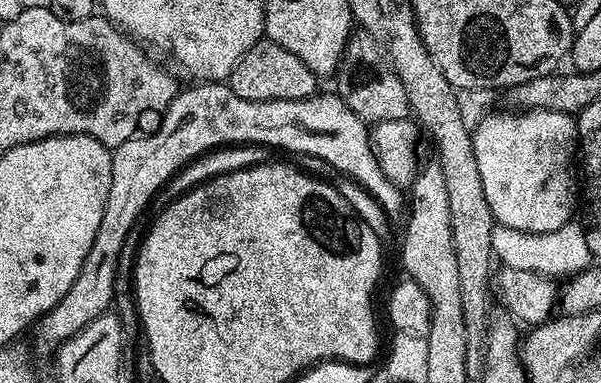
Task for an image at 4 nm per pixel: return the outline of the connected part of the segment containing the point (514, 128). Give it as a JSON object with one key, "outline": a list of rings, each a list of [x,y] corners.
{"outline":[[[548,109],[507,112],[511,113],[495,113],[473,129],[471,142],[477,155],[477,171],[481,173],[485,199],[489,201],[498,224],[513,227],[522,233],[560,232],[575,213],[575,181],[571,178],[571,160],[577,157],[579,126],[576,118],[570,113]]]}

